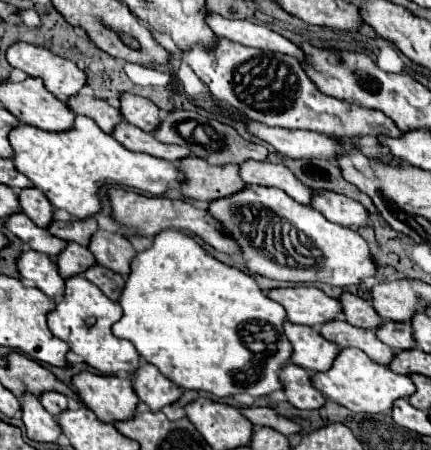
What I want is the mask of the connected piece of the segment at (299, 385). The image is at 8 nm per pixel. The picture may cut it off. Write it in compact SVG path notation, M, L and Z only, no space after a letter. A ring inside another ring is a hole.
M288 363L288 367L284 367L280 373L280 383L286 399L298 409L318 409L326 401L324 395L312 387L310 375L310 371L296 367L294 363Z

